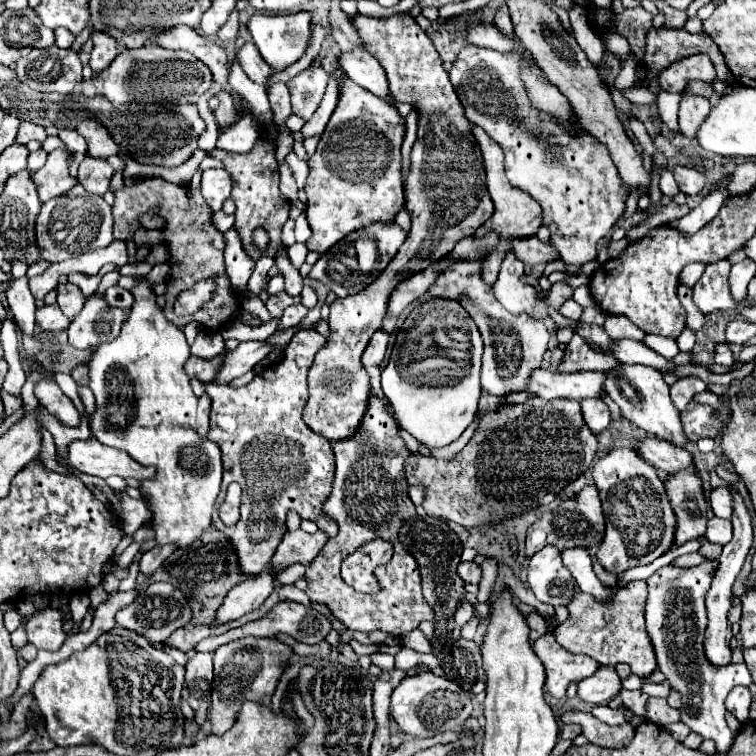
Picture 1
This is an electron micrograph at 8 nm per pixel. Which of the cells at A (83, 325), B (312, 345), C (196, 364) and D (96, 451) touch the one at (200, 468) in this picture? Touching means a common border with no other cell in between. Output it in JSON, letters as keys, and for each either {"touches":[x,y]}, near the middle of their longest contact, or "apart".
{"A":{"touches":[113,339]},"B":{"touches":[212,509]},"C":{"touches":[185,369]},"D":{"touches":[129,456]}}

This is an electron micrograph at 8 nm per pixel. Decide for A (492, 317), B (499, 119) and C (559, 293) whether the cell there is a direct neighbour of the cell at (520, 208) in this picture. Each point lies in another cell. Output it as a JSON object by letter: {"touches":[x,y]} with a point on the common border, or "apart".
{"A":{"touches":[482,273]},"B":{"touches":[506,174]},"C":"apart"}

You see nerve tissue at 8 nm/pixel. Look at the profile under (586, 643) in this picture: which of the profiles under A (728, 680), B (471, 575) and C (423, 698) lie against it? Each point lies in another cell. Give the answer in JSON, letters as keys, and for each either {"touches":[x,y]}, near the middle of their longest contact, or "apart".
{"A":{"touches":[645,624]},"B":"apart","C":"apart"}

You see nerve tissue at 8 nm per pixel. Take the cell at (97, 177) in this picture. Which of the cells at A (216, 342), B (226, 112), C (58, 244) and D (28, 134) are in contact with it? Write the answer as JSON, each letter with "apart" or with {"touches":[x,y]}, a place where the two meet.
{"A":"apart","B":"apart","C":{"touches":[88,190]},"D":"apart"}

